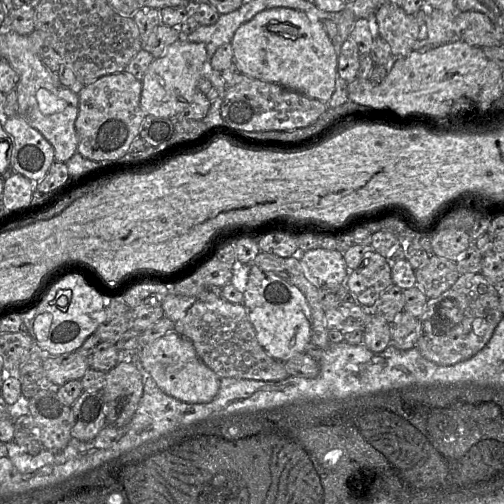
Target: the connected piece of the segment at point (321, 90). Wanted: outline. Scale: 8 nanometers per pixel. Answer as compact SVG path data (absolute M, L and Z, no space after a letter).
M291 8L263 10L242 24L231 40L234 62L248 77L272 82L323 103L329 102L337 78L337 54L324 23Z

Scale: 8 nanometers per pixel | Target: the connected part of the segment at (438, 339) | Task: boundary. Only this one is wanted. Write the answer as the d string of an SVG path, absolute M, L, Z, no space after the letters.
M481 273L460 274L456 282L444 293L427 301L425 311L418 318L420 335L416 347L428 360L438 365L452 365L474 356L488 343L493 332L502 320L503 314L496 287Z

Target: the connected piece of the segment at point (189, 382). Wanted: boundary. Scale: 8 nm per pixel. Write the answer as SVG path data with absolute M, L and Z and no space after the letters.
M175 331L139 349L139 360L165 394L182 402L207 403L219 391L220 378L199 358L192 342Z

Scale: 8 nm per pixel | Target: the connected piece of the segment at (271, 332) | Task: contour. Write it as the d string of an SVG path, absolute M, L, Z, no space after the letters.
M251 265L243 305L258 343L273 359L285 363L305 353L311 338L311 309L304 294L273 272Z

